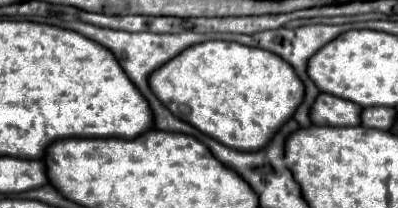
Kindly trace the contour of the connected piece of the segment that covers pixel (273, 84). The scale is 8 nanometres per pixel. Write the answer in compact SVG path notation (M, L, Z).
M205 41L189 47L149 77L153 93L179 119L231 147L263 149L271 137L293 119L305 99L305 85L295 69L275 53L229 41Z

